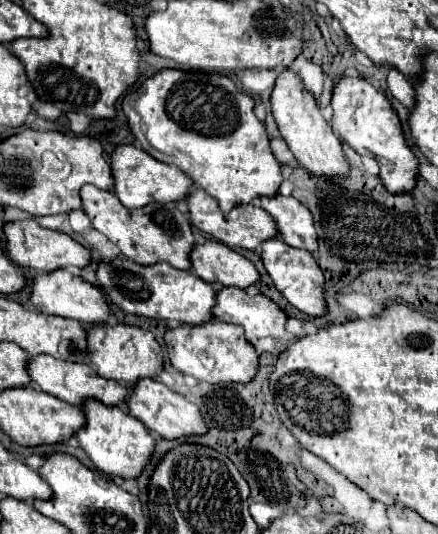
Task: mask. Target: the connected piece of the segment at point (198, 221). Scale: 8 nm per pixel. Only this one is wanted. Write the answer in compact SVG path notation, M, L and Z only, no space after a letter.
M201 187L191 189L191 195L187 197L187 203L189 203L189 219L191 219L191 223L197 229L209 233L213 239L225 243L231 249L241 247L241 249L247 249L247 251L255 251L259 243L269 241L269 239L279 235L275 219L265 209L261 209L257 205L249 203L247 207L235 207L235 211L221 211L217 199L207 195Z

